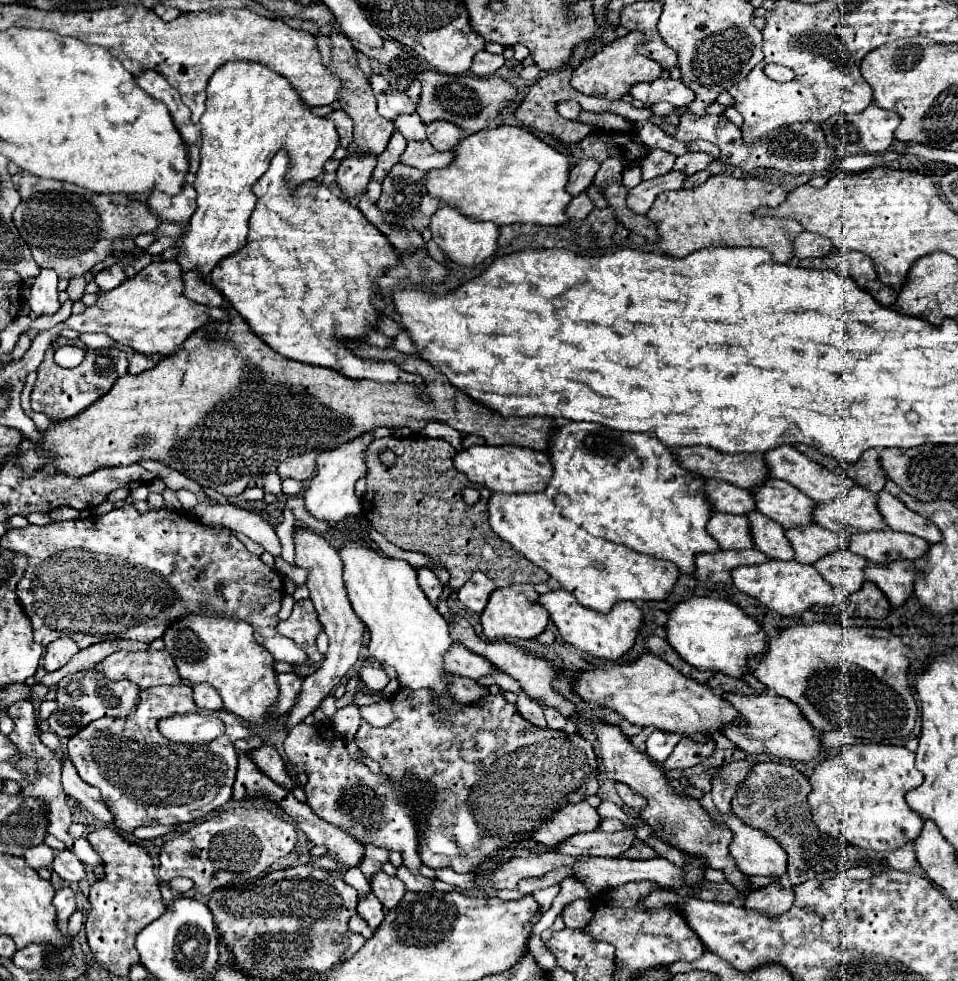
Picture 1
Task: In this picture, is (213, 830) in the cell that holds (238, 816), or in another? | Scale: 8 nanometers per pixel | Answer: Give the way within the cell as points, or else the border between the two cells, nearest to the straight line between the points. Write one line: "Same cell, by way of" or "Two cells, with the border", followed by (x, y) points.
Same cell, by way of (225, 826)

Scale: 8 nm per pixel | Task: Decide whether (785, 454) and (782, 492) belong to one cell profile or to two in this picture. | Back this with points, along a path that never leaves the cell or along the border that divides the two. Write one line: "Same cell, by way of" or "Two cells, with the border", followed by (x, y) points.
Two cells, with the border (769, 478), (787, 481), (790, 485), (800, 489), (802, 493), (808, 495), (817, 504)

